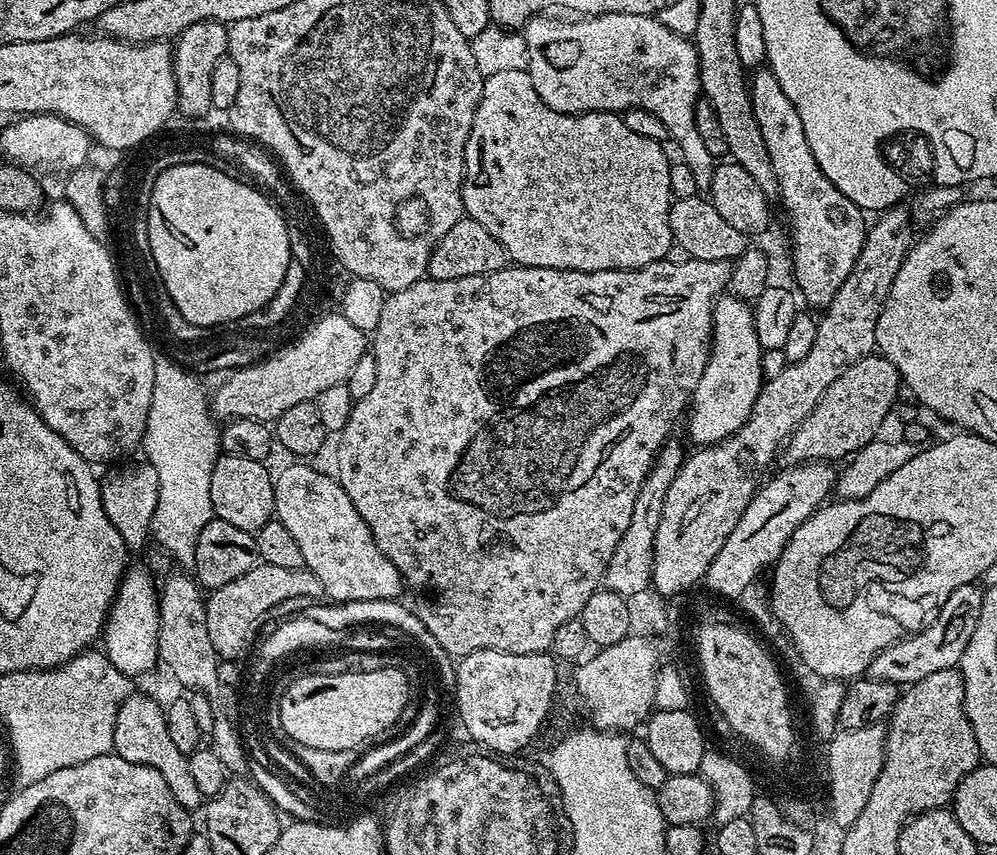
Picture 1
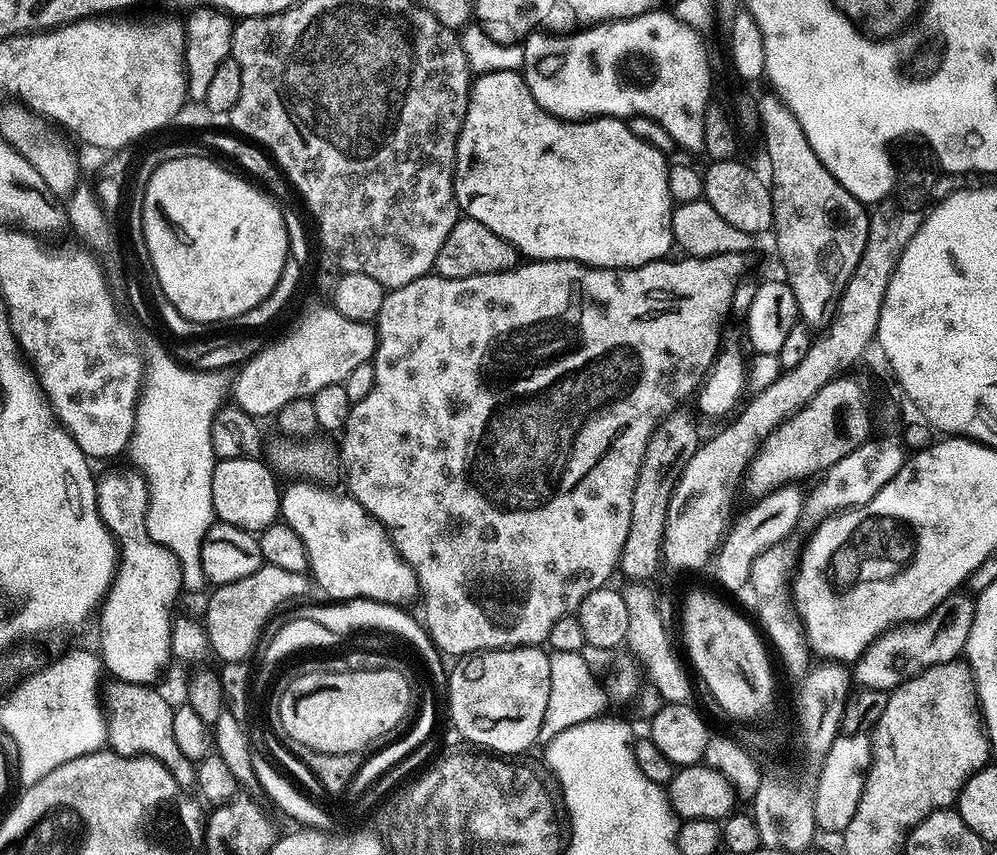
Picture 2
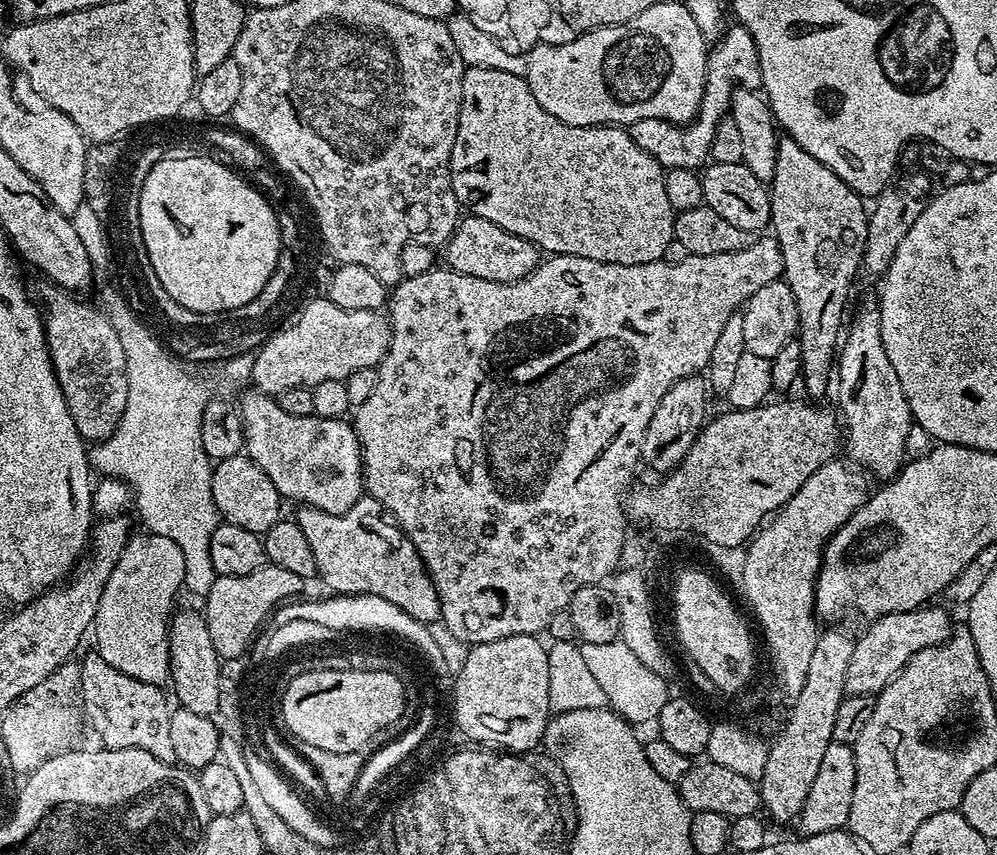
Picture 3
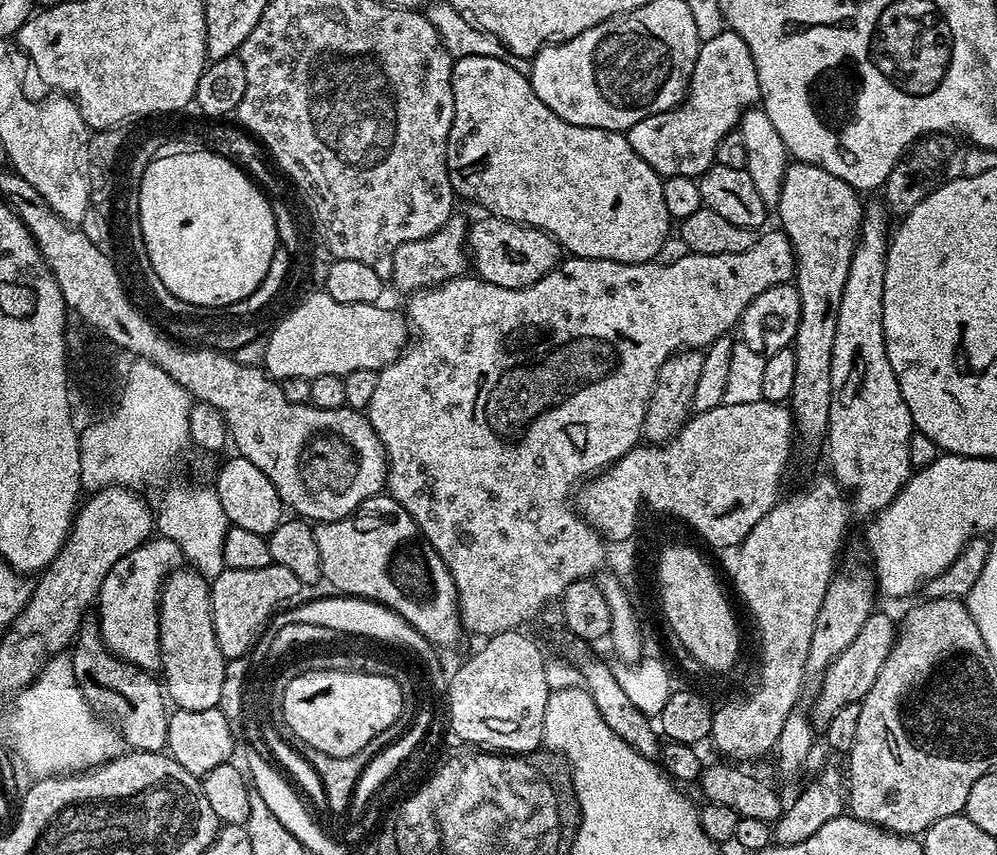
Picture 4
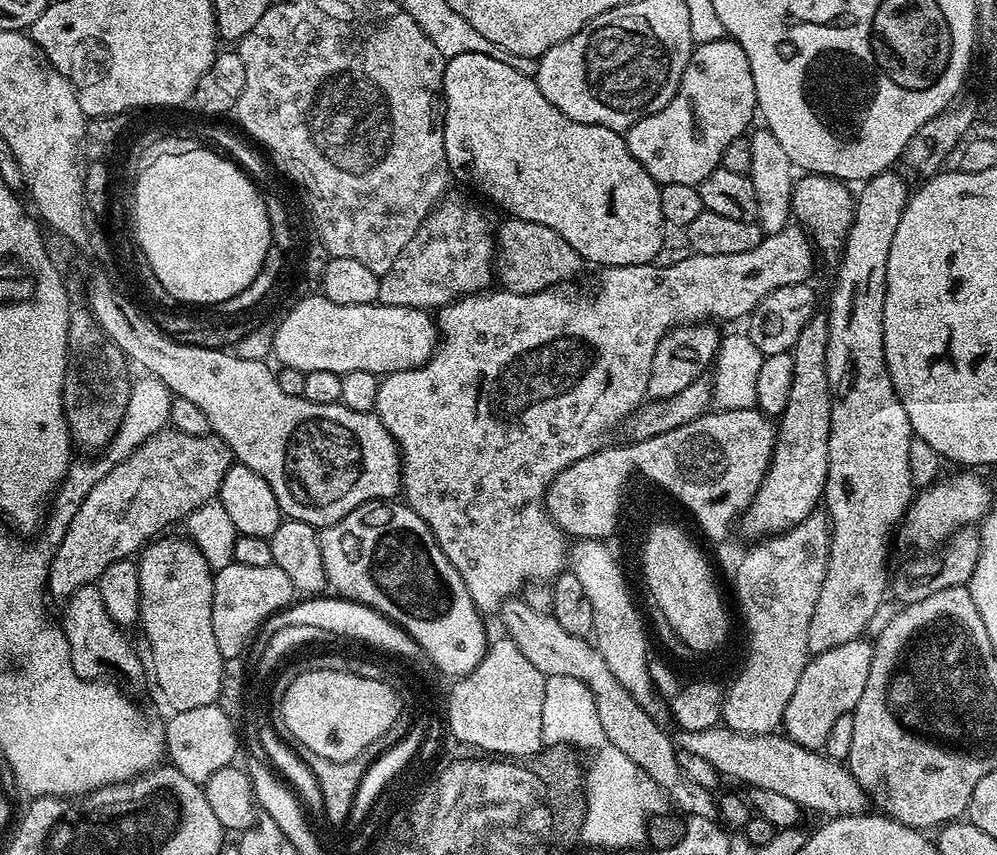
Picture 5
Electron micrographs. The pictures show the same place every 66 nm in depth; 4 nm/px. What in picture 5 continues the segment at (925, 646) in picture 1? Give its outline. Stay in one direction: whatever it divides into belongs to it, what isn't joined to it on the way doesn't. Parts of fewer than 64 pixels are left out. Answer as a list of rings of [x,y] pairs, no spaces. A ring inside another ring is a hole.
[[[861,638],[842,642],[842,646],[834,646],[834,650],[815,653],[802,670],[802,678],[798,678],[798,686],[794,686],[794,695],[786,706],[783,735],[803,748],[823,749],[834,722],[838,722],[842,714],[853,712],[858,698],[862,698],[866,678],[870,678],[873,649],[867,639]]]

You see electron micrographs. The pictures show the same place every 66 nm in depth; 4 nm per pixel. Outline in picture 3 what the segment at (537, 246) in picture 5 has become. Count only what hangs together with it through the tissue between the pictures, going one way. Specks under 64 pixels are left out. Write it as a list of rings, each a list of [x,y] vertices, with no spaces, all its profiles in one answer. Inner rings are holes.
[[[471,214],[465,215],[457,223],[446,245],[446,251],[446,264],[451,271],[463,276],[482,278],[486,282],[503,284],[513,284],[526,278],[542,259],[540,249],[526,238],[518,238],[518,234],[510,234],[502,230],[502,226],[494,226],[494,222],[486,222],[486,218]]]

